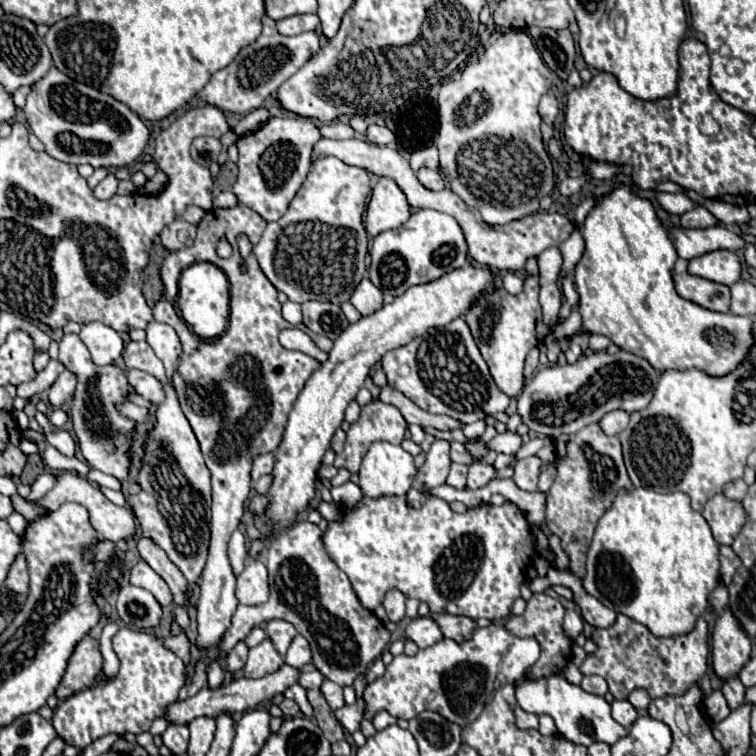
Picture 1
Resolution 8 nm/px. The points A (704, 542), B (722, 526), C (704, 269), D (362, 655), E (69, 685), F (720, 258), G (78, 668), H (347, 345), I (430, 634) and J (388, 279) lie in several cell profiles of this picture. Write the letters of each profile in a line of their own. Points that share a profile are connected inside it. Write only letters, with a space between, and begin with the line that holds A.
A
B
C F
D
E G
H
I
J

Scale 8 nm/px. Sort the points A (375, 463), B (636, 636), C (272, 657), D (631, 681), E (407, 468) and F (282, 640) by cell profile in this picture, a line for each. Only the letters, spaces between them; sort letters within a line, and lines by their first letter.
A E
B D
C
F

